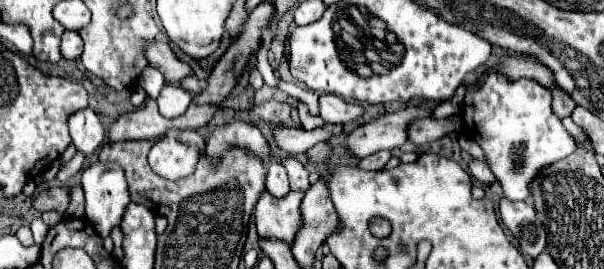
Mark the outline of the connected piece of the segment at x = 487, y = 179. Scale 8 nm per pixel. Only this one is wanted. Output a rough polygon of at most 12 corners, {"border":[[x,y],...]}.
{"border":[[470,161],[468,169],[482,185],[492,185],[494,173],[482,161]]}

